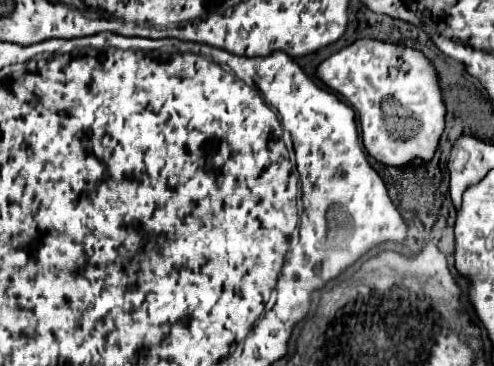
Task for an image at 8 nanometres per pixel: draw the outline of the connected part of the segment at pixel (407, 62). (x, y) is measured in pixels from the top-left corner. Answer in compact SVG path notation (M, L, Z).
M375 38L355 40L351 46L339 50L317 66L315 76L327 84L331 90L341 94L353 110L359 114L361 122L361 139L364 150L377 162L385 166L407 166L413 160L429 162L435 156L439 146L439 138L445 130L445 102L439 88L439 76L435 74L435 66L423 52L415 48L407 48L403 44L391 44Z

